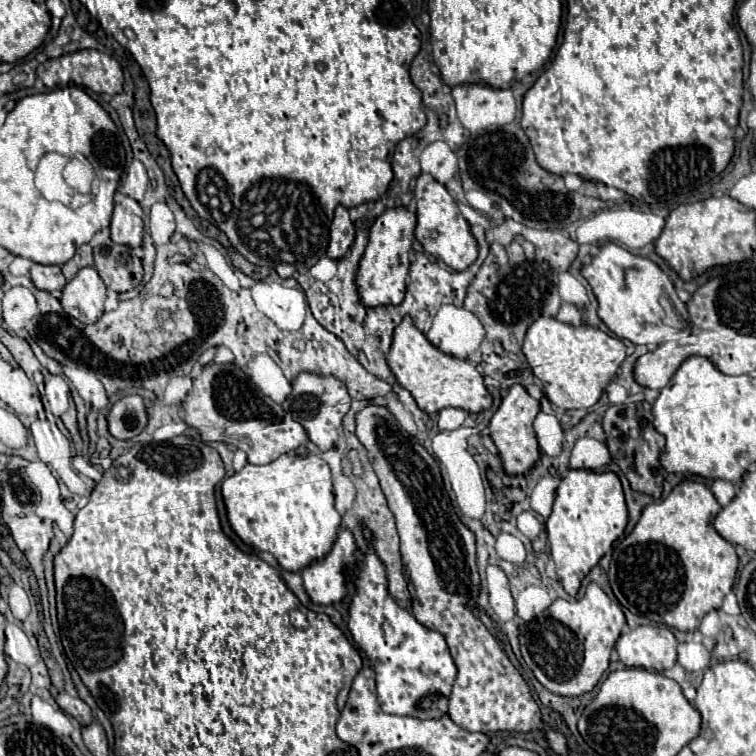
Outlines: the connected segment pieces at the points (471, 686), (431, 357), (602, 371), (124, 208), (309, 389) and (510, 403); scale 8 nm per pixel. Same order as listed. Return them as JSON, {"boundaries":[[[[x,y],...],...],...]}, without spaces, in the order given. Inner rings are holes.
{"boundaries":[[[[367,406],[361,412],[357,412],[357,438],[369,452],[369,460],[379,476],[383,494],[387,498],[389,510],[395,516],[399,538],[401,538],[401,554],[405,564],[405,574],[409,572],[411,590],[413,590],[413,616],[419,624],[423,624],[429,630],[435,630],[443,634],[451,656],[457,666],[457,680],[453,684],[453,692],[449,696],[449,716],[465,730],[469,732],[529,732],[543,728],[541,724],[541,712],[537,702],[533,700],[533,694],[519,674],[519,670],[511,664],[507,654],[501,650],[499,642],[493,638],[493,634],[485,628],[485,624],[473,614],[471,602],[479,598],[481,590],[481,578],[477,572],[477,554],[475,554],[475,534],[461,522],[457,516],[449,494],[443,486],[441,470],[437,460],[417,442],[417,438],[411,438],[395,420],[395,416],[381,406]]],[[[405,316],[403,322],[395,328],[391,350],[387,354],[387,364],[393,370],[397,382],[411,392],[417,406],[427,414],[439,412],[447,406],[463,408],[465,412],[483,412],[491,408],[493,398],[487,392],[477,366],[469,360],[449,356],[441,352],[437,346],[433,346],[425,338],[425,334],[413,324],[411,316]]],[[[541,316],[527,330],[523,354],[533,374],[541,380],[549,402],[553,406],[573,410],[591,408],[601,398],[625,360],[625,344],[619,338],[601,332],[599,328],[585,324],[575,328],[555,318]]],[[[115,192],[111,240],[131,248],[137,248],[143,242],[143,210],[137,200],[121,192]]],[[[303,372],[293,380],[293,392],[287,398],[287,410],[293,414],[293,420],[297,420],[305,428],[309,442],[313,442],[323,452],[337,448],[341,420],[349,412],[349,406],[351,396],[341,380],[337,380],[335,376],[317,376],[309,372]]],[[[515,384],[509,388],[499,410],[493,414],[493,418],[489,422],[489,436],[493,438],[493,442],[499,450],[503,470],[507,476],[527,474],[537,464],[537,460],[541,458],[539,444],[537,444],[535,430],[533,430],[533,420],[535,420],[537,412],[539,412],[539,402],[535,398],[531,398],[523,386]]]]}

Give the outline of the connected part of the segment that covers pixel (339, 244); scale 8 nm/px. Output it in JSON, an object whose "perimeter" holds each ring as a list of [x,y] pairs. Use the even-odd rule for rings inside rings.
{"perimeter":[[[337,206],[335,218],[329,228],[329,246],[327,246],[325,256],[333,258],[333,260],[341,260],[347,254],[347,250],[351,248],[353,236],[355,236],[355,228],[349,218],[349,212],[345,208]]]}

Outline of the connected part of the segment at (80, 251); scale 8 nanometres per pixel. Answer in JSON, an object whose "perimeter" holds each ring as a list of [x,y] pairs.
{"perimeter":[[[83,244],[77,248],[75,256],[63,266],[63,274],[67,280],[71,280],[85,266],[93,266],[93,248],[89,244]]]}

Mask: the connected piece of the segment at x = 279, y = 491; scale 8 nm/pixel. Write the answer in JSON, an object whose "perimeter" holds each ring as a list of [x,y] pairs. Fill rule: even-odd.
{"perimeter":[[[299,446],[287,454],[281,454],[267,466],[245,464],[243,470],[223,480],[221,486],[223,502],[227,510],[227,520],[233,532],[253,550],[271,552],[279,566],[289,572],[299,572],[317,558],[323,558],[337,536],[337,526],[341,526],[341,516],[333,506],[331,492],[331,472],[329,464],[321,460],[311,448]]]}

